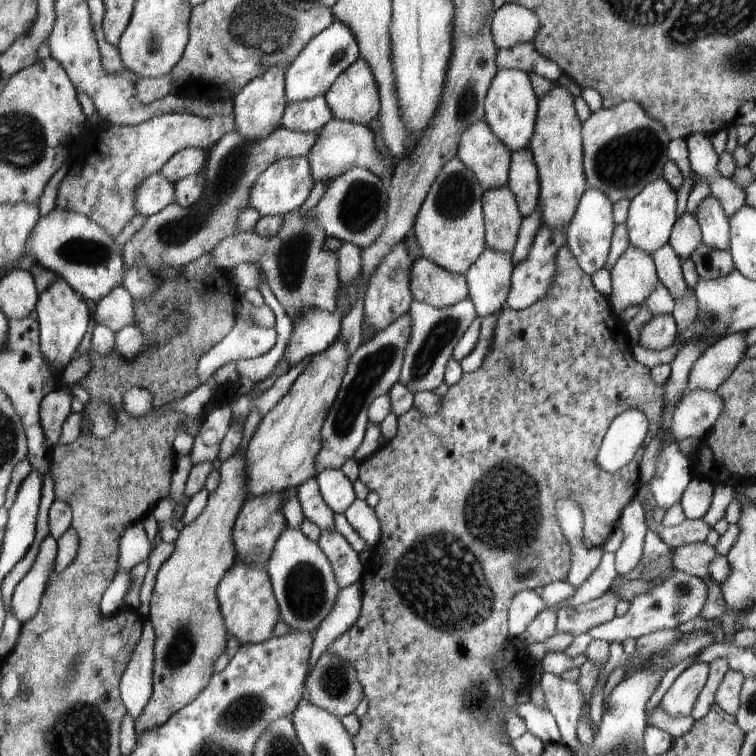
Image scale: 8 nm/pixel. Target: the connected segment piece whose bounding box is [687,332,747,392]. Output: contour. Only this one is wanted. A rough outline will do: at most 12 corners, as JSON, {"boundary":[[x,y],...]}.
{"boundary":[[746,333],[696,359],[687,391],[715,391],[746,352]]}

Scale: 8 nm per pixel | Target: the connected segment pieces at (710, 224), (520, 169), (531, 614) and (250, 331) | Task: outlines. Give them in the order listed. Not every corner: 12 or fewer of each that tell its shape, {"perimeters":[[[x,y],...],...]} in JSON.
{"perimeters":[[[712,195],[695,219],[702,243],[730,250],[729,218]],[[529,148],[511,152],[508,188],[523,217],[538,206]],[[537,590],[518,592],[508,609],[509,633],[518,637],[546,610]],[[244,320],[198,362],[200,385],[227,361],[253,359],[276,344],[276,328]]]}

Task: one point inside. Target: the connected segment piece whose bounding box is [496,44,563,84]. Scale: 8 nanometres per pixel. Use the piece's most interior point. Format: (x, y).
(525, 57)

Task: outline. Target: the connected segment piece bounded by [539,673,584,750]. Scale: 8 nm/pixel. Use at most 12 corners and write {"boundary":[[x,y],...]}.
{"boundary":[[544,673],[539,683],[560,730],[561,746],[578,746],[584,706],[575,682]]}

